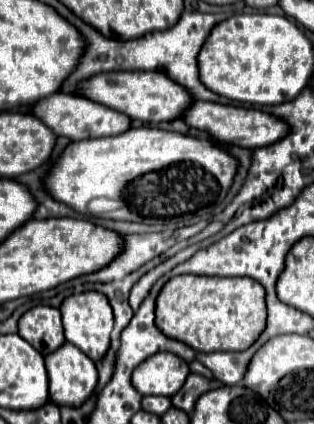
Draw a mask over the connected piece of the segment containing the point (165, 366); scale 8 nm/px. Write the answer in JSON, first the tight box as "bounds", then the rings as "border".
{"bounds":[132,353,190,393],"border":[[[156,353],[142,361],[132,373],[132,385],[138,393],[176,393],[190,375],[182,359],[170,353]]]}

